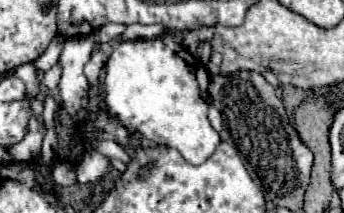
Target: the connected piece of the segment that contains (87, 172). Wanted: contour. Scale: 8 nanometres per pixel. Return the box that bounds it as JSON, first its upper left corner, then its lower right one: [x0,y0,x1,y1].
[76,150,110,184]

